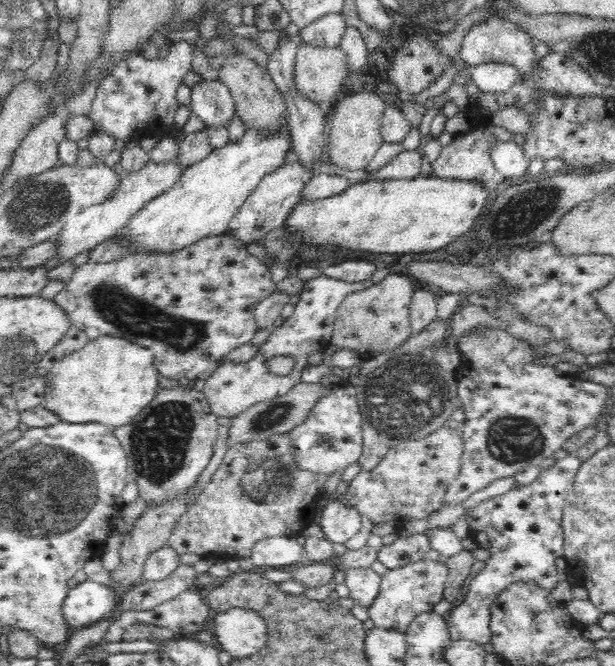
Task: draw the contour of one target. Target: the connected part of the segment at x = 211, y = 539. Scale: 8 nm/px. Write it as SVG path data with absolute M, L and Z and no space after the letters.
M274 434L266 440L252 440L228 447L223 461L202 493L172 529L168 541L178 555L198 554L201 557L243 559L251 557L253 547L265 538L296 537L312 522L320 508L320 494L330 476L312 474L297 466L289 434Z

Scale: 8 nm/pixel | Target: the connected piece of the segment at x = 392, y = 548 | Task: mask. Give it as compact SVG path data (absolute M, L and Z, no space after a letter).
M427 532L399 537L389 546L383 546L378 551L378 558L386 568L400 568L417 560L427 559L431 550Z

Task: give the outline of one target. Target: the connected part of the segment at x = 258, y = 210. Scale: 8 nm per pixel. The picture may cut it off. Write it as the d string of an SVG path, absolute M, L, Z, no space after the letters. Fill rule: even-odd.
M285 162L276 170L269 172L233 216L229 224L230 234L243 243L249 244L254 241L258 242L270 230L284 226L292 209L300 201L300 192L306 188L306 184L312 180L313 175L298 162Z

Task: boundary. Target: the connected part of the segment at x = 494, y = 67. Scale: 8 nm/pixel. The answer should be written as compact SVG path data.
M490 61L472 68L472 82L481 92L503 93L519 80L518 69L511 64Z

